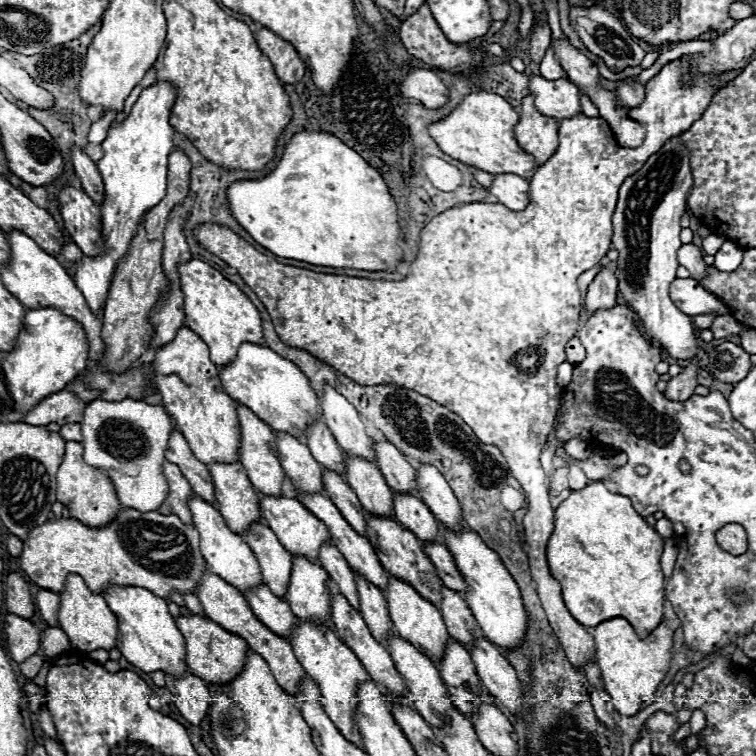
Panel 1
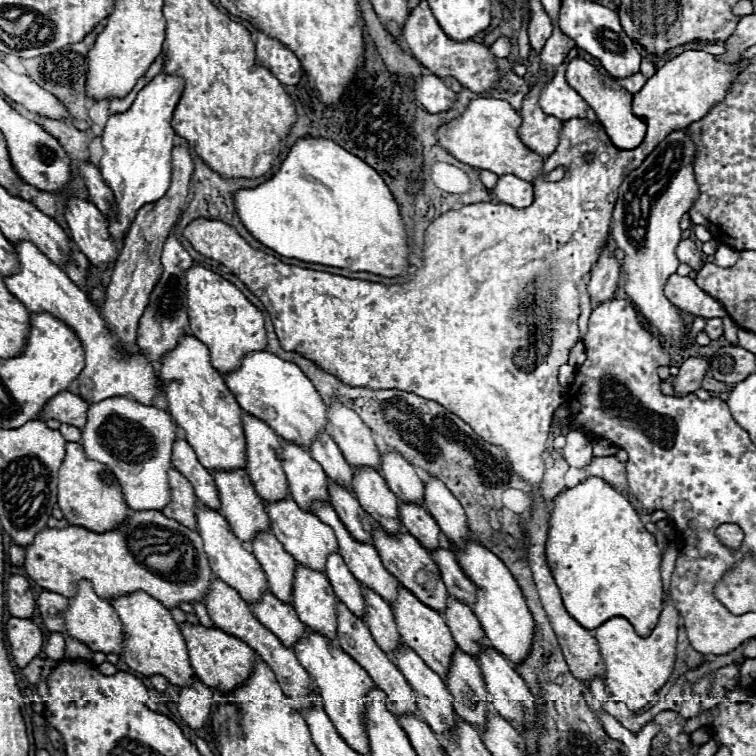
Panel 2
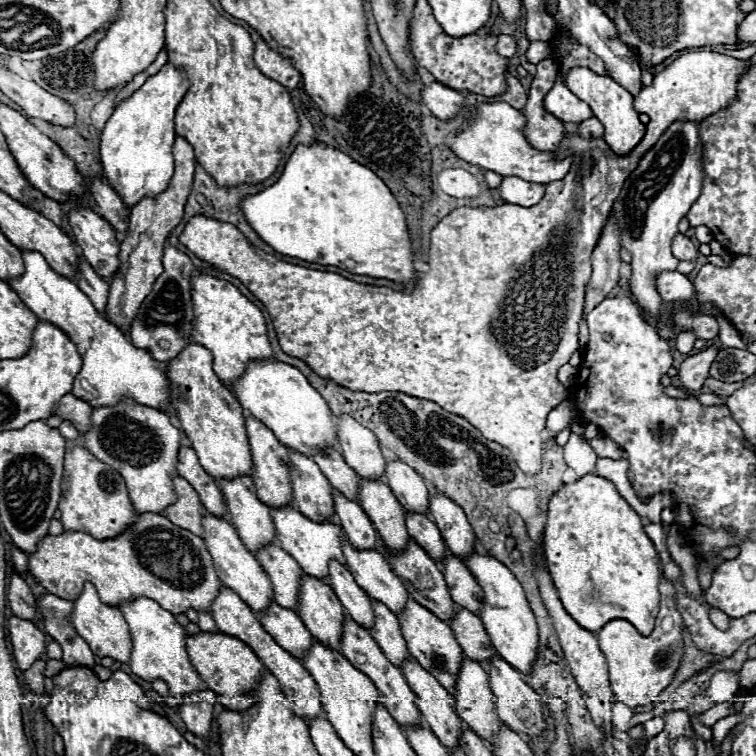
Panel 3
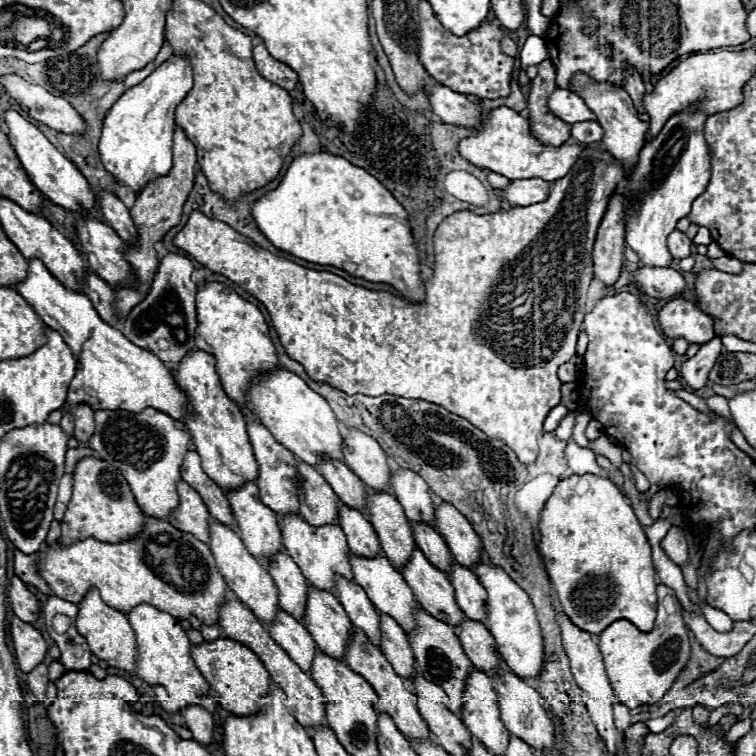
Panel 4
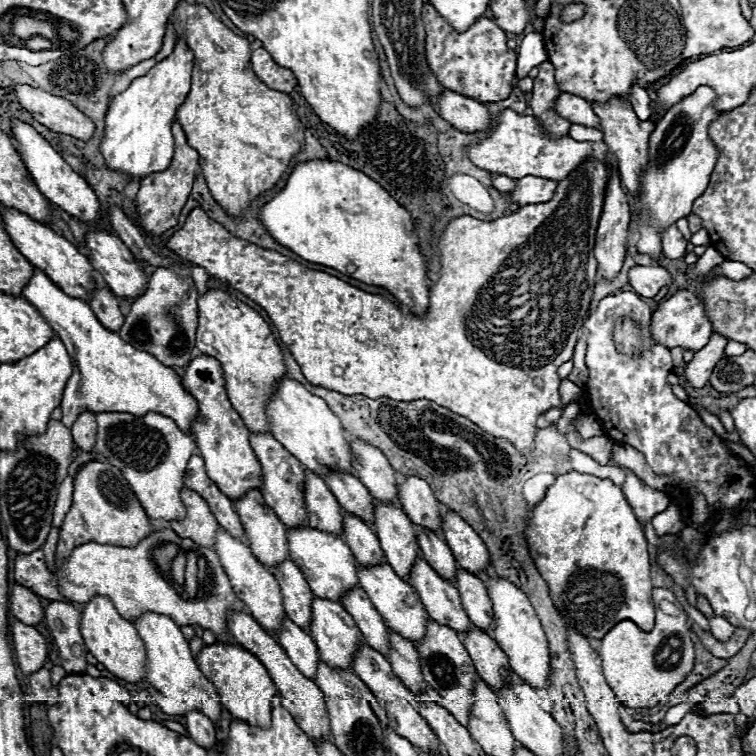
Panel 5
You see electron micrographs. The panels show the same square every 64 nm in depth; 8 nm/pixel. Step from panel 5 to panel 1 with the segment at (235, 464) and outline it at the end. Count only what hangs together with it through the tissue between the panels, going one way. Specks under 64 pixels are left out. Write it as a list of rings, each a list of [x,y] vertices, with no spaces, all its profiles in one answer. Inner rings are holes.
[[[180,328],[174,342],[158,348],[156,358],[152,362],[154,388],[162,394],[164,408],[182,430],[186,442],[190,444],[194,456],[204,464],[234,464],[240,460],[240,422],[236,416],[236,402],[224,392],[218,366],[208,358],[208,346],[188,328]]]

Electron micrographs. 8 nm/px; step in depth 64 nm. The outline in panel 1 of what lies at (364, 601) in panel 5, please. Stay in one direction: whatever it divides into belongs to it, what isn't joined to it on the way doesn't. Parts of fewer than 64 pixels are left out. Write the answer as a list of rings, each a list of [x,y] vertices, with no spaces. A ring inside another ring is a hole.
[[[332,544],[322,546],[322,550],[320,550],[320,566],[336,582],[338,592],[352,604],[352,608],[358,610],[360,602],[358,602],[358,588],[356,588],[354,572],[350,570],[344,556],[336,550],[336,546],[332,546]]]

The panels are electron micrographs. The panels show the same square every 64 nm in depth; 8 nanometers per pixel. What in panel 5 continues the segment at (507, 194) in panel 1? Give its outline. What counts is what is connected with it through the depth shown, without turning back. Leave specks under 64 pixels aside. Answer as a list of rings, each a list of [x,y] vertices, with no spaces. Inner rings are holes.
[[[526,176],[524,180],[518,180],[516,190],[510,192],[510,198],[522,206],[548,202],[556,192],[556,184],[556,180],[540,180],[538,176]]]

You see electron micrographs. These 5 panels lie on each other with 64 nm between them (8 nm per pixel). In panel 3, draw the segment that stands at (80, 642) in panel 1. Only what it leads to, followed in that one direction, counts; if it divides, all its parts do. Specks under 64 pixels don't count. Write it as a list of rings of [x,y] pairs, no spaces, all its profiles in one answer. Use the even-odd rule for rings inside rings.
[[[90,582],[84,584],[80,598],[74,602],[72,626],[90,644],[90,648],[96,656],[112,658],[114,662],[128,664],[128,656],[132,652],[132,634],[128,632],[128,624],[126,624],[126,620],[118,608],[112,608],[98,598],[98,592]]]

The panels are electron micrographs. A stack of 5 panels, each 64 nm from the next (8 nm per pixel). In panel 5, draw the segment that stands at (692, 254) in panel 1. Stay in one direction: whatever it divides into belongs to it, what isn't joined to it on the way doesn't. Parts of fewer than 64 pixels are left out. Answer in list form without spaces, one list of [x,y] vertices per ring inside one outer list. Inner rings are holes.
[[[672,224],[666,230],[660,232],[660,240],[662,240],[662,254],[670,260],[680,258],[686,254],[686,240],[682,238],[682,234],[678,232],[678,228]]]

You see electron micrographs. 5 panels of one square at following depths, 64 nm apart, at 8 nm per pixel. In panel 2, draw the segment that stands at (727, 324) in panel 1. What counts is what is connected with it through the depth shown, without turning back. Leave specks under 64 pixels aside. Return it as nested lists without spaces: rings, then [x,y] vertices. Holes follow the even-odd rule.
[[[708,318],[704,332],[710,336],[710,340],[718,340],[722,336],[722,320],[720,318]]]

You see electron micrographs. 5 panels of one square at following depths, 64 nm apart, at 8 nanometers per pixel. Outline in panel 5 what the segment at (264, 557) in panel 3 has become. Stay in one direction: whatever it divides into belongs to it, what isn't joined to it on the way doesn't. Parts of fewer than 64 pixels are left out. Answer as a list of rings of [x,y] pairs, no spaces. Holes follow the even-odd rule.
[[[292,560],[282,562],[276,568],[270,568],[270,572],[276,576],[282,594],[284,594],[284,610],[288,614],[288,618],[298,624],[300,628],[304,628],[304,632],[310,630],[310,622],[312,622],[312,600],[314,594],[308,586],[308,582],[304,580],[302,572],[298,570],[298,566]]]

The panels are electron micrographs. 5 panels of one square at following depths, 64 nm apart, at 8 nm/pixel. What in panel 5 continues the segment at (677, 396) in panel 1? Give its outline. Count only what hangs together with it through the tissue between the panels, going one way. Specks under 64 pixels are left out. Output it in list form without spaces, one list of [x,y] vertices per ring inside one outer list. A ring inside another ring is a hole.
[[[714,332],[710,336],[710,342],[698,350],[694,354],[694,358],[690,360],[690,364],[686,364],[686,378],[694,388],[702,388],[708,384],[708,378],[712,374],[712,368],[716,366],[716,362],[720,360],[720,356],[724,356],[724,346],[726,346],[728,338],[720,336],[718,332]]]

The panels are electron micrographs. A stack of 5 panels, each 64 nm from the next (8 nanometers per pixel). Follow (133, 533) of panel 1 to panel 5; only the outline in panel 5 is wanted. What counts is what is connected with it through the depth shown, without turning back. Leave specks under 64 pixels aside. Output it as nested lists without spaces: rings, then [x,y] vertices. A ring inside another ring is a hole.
[[[170,528],[152,532],[134,548],[94,542],[82,544],[74,548],[62,568],[54,570],[54,576],[62,594],[72,602],[86,604],[94,596],[106,596],[128,622],[138,620],[144,612],[156,612],[170,616],[180,628],[200,626],[202,630],[210,630],[218,644],[234,642],[226,628],[228,614],[244,612],[244,604],[234,594],[218,554],[176,536]]]

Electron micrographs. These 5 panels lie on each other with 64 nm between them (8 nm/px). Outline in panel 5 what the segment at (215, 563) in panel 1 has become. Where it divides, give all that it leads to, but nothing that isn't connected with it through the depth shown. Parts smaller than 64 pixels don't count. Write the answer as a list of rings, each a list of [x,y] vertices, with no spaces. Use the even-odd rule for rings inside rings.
[[[218,530],[216,534],[216,544],[214,550],[218,552],[218,558],[226,570],[226,574],[230,576],[232,588],[236,592],[236,596],[246,604],[250,616],[268,632],[268,634],[276,634],[282,628],[284,622],[284,602],[282,602],[282,592],[280,586],[276,582],[276,578],[256,560],[256,556],[250,552],[250,548],[240,542],[238,538],[232,538],[226,530]]]

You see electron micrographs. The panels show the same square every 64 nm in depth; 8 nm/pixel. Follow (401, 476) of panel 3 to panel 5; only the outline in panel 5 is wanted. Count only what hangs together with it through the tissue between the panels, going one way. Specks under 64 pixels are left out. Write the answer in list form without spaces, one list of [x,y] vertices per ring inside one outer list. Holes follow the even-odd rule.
[[[416,476],[404,478],[402,484],[398,486],[398,496],[406,516],[414,524],[422,528],[432,528],[432,532],[440,532],[442,528],[440,502],[436,500],[436,496],[432,494],[430,486],[424,480]]]

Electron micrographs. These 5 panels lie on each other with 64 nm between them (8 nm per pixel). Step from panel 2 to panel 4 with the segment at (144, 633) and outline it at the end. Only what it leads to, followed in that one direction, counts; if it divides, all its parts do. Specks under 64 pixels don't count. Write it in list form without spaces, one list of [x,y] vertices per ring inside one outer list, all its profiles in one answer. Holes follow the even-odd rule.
[[[148,604],[136,606],[126,616],[128,616],[128,620],[136,632],[136,640],[138,640],[140,654],[138,654],[136,674],[150,686],[164,686],[168,690],[168,702],[160,704],[161,707],[166,712],[174,714],[174,712],[188,708],[188,704],[202,704],[202,700],[208,698],[206,708],[208,708],[208,712],[214,714],[218,708],[216,694],[210,688],[210,684],[204,680],[200,670],[196,668],[194,660],[190,658],[190,642],[188,642],[186,632],[178,624],[178,620]]]

